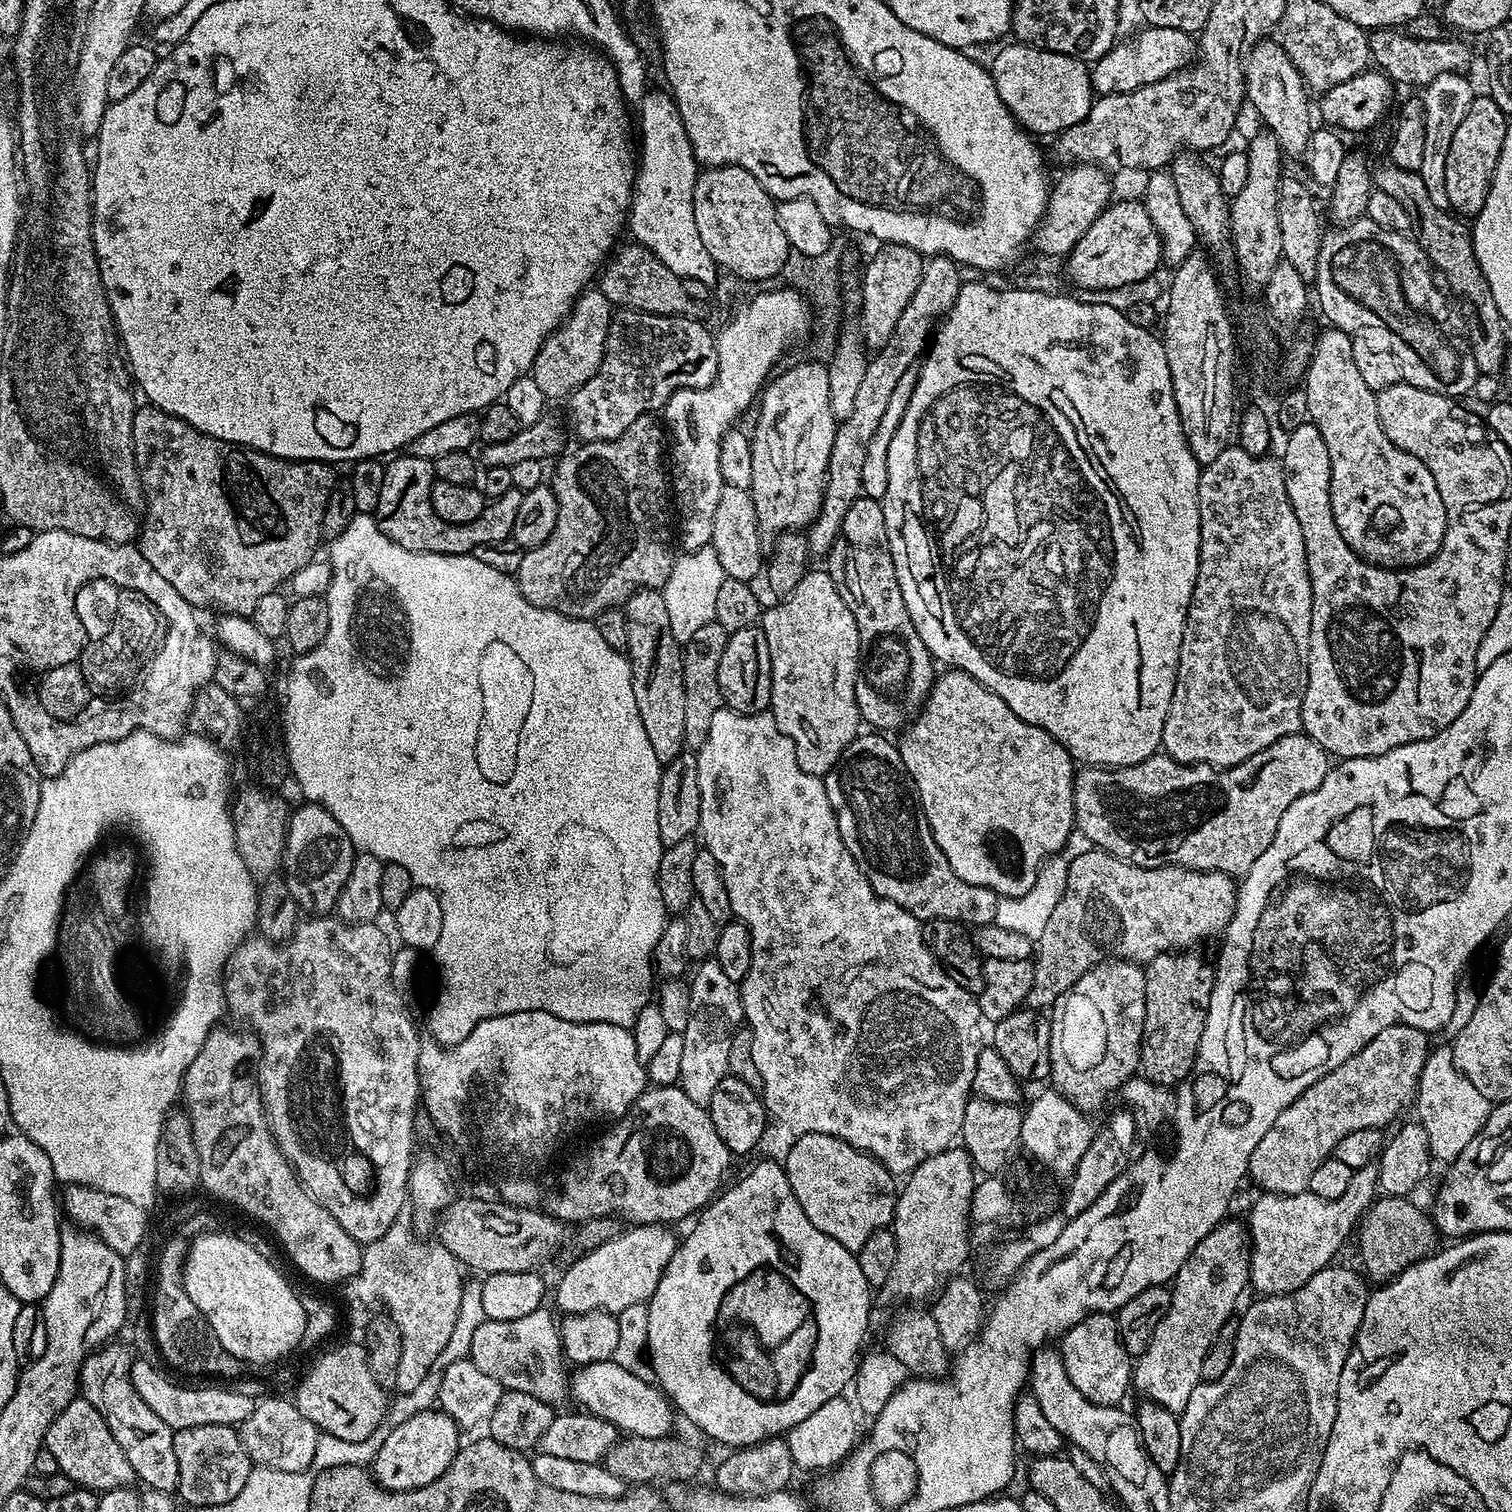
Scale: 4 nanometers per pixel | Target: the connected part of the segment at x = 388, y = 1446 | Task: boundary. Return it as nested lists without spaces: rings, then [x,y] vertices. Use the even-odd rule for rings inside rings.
[[[443,1410],[414,1414],[414,1418],[406,1418],[406,1422],[395,1425],[388,1432],[386,1442],[382,1442],[382,1450],[378,1450],[376,1459],[370,1465],[370,1471],[382,1487],[392,1492],[421,1488],[434,1482],[450,1466],[462,1447],[460,1435],[460,1425]]]

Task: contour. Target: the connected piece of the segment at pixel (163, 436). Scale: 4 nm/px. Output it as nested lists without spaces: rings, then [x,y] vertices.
[[[151,406],[137,407],[134,414],[134,426],[132,427],[132,453],[136,459],[136,468],[140,471],[140,486],[144,490],[144,503],[146,511],[142,516],[142,527],[138,533],[138,547],[140,553],[146,558],[146,562],[150,562],[150,566],[154,566],[154,570],[158,570],[158,574],[162,574],[162,578],[166,578],[166,582],[170,582],[170,586],[174,586],[174,590],[178,590],[178,594],[182,594],[182,598],[186,598],[186,602],[201,608],[217,608],[217,613],[227,614],[229,616],[242,616],[245,618],[251,617],[255,606],[266,594],[277,591],[292,575],[298,570],[302,570],[302,566],[306,566],[317,555],[316,547],[320,544],[320,527],[324,524],[324,507],[328,504],[328,495],[332,492],[332,487],[336,484],[336,476],[331,472],[327,463],[319,460],[283,460],[277,456],[267,456],[266,453],[258,451],[256,448],[246,448],[238,444],[228,444],[225,440],[213,438],[211,440],[207,431],[199,428],[191,428],[184,420],[178,419],[176,416],[166,414],[161,408]]]

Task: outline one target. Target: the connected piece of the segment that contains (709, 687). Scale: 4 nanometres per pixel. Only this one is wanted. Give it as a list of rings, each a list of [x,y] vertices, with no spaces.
[[[711,623],[695,631],[694,636],[683,645],[684,689],[686,690],[686,730],[684,742],[689,749],[698,750],[710,734],[714,714],[722,707],[722,697],[718,686],[718,668],[722,654],[728,645],[729,633],[718,623]]]

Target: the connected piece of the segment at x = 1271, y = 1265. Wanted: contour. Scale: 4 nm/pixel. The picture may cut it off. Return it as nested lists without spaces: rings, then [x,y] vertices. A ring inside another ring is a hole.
[[[1373,1162],[1353,1171],[1350,1178],[1350,1187],[1342,1198],[1318,1198],[1313,1192],[1299,1192],[1293,1196],[1261,1195],[1261,1200],[1252,1208],[1252,1217],[1246,1220],[1246,1227],[1250,1233],[1250,1259],[1248,1271],[1250,1284],[1257,1288],[1264,1296],[1283,1296],[1286,1292],[1293,1292],[1302,1287],[1314,1274],[1318,1274],[1324,1268],[1333,1263],[1332,1260],[1340,1252],[1344,1239],[1353,1235],[1358,1221],[1372,1206],[1373,1200],[1377,1199],[1380,1179],[1378,1172],[1379,1163]]]

